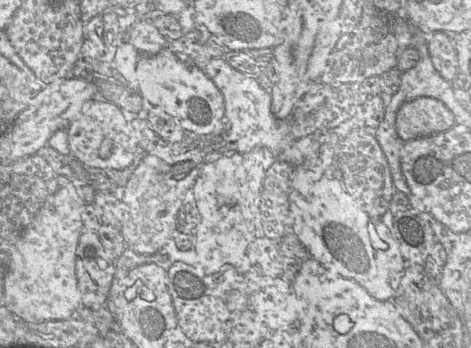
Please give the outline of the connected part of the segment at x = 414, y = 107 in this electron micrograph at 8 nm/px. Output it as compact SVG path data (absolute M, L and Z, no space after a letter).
M430 97L405 102L396 116L397 133L405 142L444 132L454 125L453 112L440 100Z

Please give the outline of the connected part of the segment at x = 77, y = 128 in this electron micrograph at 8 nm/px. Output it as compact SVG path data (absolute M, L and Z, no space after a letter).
M94 99L67 127L71 156L84 166L124 169L137 154L137 138L132 121L116 104L105 99Z

